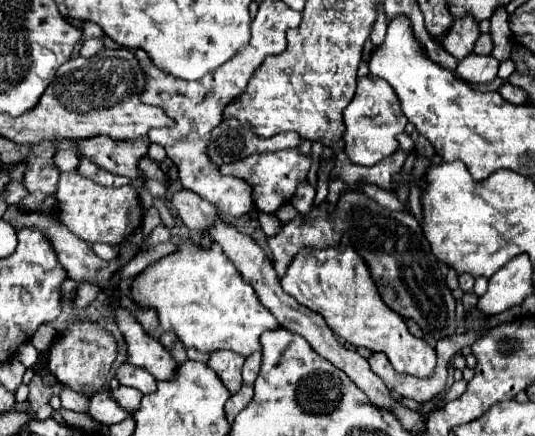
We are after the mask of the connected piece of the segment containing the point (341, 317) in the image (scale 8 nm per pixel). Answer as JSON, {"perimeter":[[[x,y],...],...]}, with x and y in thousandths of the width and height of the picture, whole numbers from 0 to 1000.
{"perimeter":[[[641,539],[630,567],[566,567],[540,603],[540,617],[525,640],[525,658],[563,700],[604,722],[626,768],[641,773],[664,796],[716,805],[738,851],[776,865],[809,860],[817,833],[813,800],[794,778],[772,773],[757,745],[757,732],[716,695],[690,612],[671,589],[664,567],[656,567],[652,539]]]}

